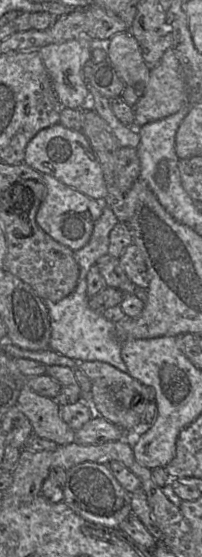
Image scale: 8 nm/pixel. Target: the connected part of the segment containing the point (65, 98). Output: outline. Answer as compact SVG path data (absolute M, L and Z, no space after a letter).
M80 37L63 43L49 44L39 49L54 90L63 107L80 109L89 103L90 88L83 77L83 68L90 63L92 50L96 47L105 47L105 43L89 37Z

